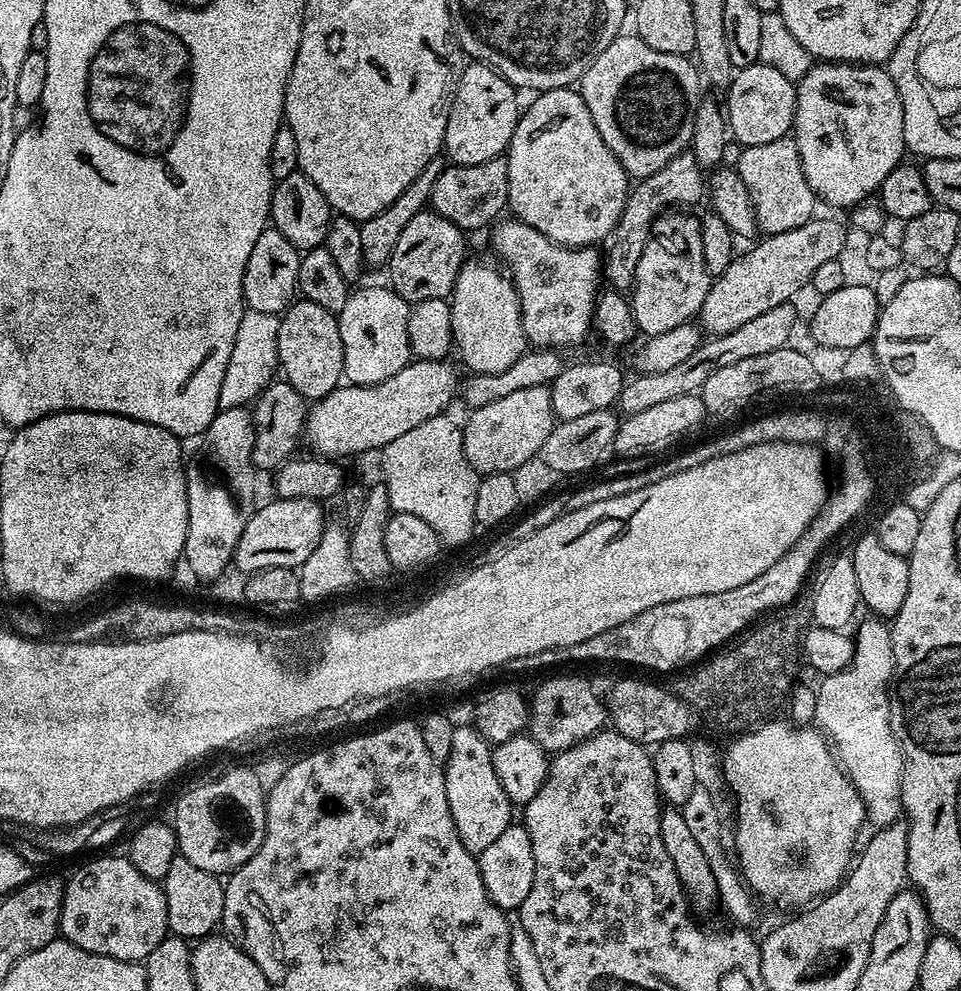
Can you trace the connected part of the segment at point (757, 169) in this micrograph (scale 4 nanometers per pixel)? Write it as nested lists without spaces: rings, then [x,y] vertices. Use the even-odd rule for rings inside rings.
[[[795,139],[766,142],[766,146],[741,147],[739,151],[740,157],[734,161],[734,167],[742,182],[746,182],[756,211],[756,226],[761,233],[782,234],[813,219],[815,212],[812,211],[818,205],[818,198],[813,194],[810,182],[806,182]]]

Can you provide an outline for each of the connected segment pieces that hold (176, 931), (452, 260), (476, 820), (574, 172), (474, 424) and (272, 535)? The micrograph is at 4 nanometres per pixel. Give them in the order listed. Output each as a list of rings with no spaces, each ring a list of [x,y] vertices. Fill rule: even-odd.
[[[178,854],[174,862],[170,862],[170,870],[166,870],[162,887],[166,898],[168,930],[171,935],[180,936],[189,942],[199,942],[204,937],[213,935],[221,927],[224,884],[217,873],[198,870],[194,862]]]
[[[425,210],[410,218],[406,230],[394,242],[394,250],[386,265],[387,283],[412,306],[427,300],[443,300],[451,297],[452,288],[464,265],[464,237],[466,232],[452,221],[439,216],[433,210]]]
[[[457,726],[450,758],[442,765],[446,782],[446,802],[450,802],[450,818],[454,818],[454,826],[458,830],[458,838],[462,838],[462,846],[466,846],[466,850],[474,854],[486,850],[486,846],[491,846],[502,835],[502,830],[506,830],[514,820],[512,799],[508,797],[506,790],[502,790],[498,774],[494,774],[492,749],[493,745],[475,727]]]
[[[575,87],[551,88],[521,111],[506,157],[511,215],[564,248],[586,248],[607,241],[622,214],[630,177],[602,142],[594,118]]]
[[[529,386],[526,390],[518,390],[515,394],[506,394],[497,398],[495,402],[489,402],[487,406],[473,408],[467,413],[468,421],[463,421],[464,453],[470,462],[470,466],[481,474],[489,472],[510,472],[522,466],[530,459],[539,457],[540,447],[551,430],[556,425],[553,414],[553,406],[550,402],[548,388],[546,386]]]
[[[272,498],[269,504],[255,509],[252,517],[246,522],[246,530],[242,530],[242,538],[238,538],[235,567],[240,567],[244,574],[261,572],[267,568],[299,569],[301,564],[314,554],[314,546],[318,546],[318,538],[322,538],[322,530],[326,517],[321,501],[310,498]]]

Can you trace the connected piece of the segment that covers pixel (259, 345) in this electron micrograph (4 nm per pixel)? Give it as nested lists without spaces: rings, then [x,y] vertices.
[[[245,311],[244,317],[238,322],[238,338],[234,338],[234,350],[230,350],[226,378],[222,378],[221,409],[242,408],[251,405],[256,397],[273,383],[280,366],[278,358],[279,325],[280,316],[277,314]]]

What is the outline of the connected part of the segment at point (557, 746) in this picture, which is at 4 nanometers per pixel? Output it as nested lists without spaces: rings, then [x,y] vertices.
[[[552,676],[549,678],[545,684],[540,684],[536,688],[536,693],[533,696],[530,696],[530,735],[536,739],[538,742],[538,746],[542,746],[544,751],[549,754],[555,754],[557,752],[561,752],[562,750],[566,750],[570,746],[574,746],[578,742],[582,742],[586,738],[590,738],[595,734],[595,732],[601,731],[605,727],[606,724],[606,704],[602,699],[602,696],[599,696],[598,693],[592,689],[592,684],[588,680],[583,680],[580,676]]]

